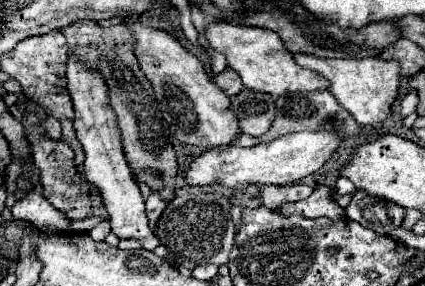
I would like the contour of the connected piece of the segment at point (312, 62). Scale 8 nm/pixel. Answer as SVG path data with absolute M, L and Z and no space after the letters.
M294 54L294 60L312 72L318 72L324 76L330 86L328 90L334 94L334 98L340 102L344 110L348 110L360 126L382 122L390 114L390 106L398 94L398 80L400 70L398 62L382 60L382 58L362 58L362 60L338 60L338 58L318 58L312 54Z

